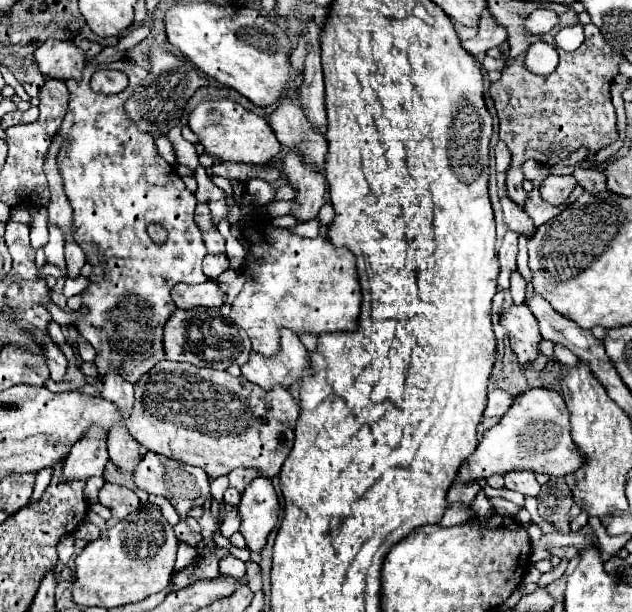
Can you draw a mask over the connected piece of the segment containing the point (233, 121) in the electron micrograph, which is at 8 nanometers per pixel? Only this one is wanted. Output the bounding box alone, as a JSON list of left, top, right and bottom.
[189,100,281,166]

